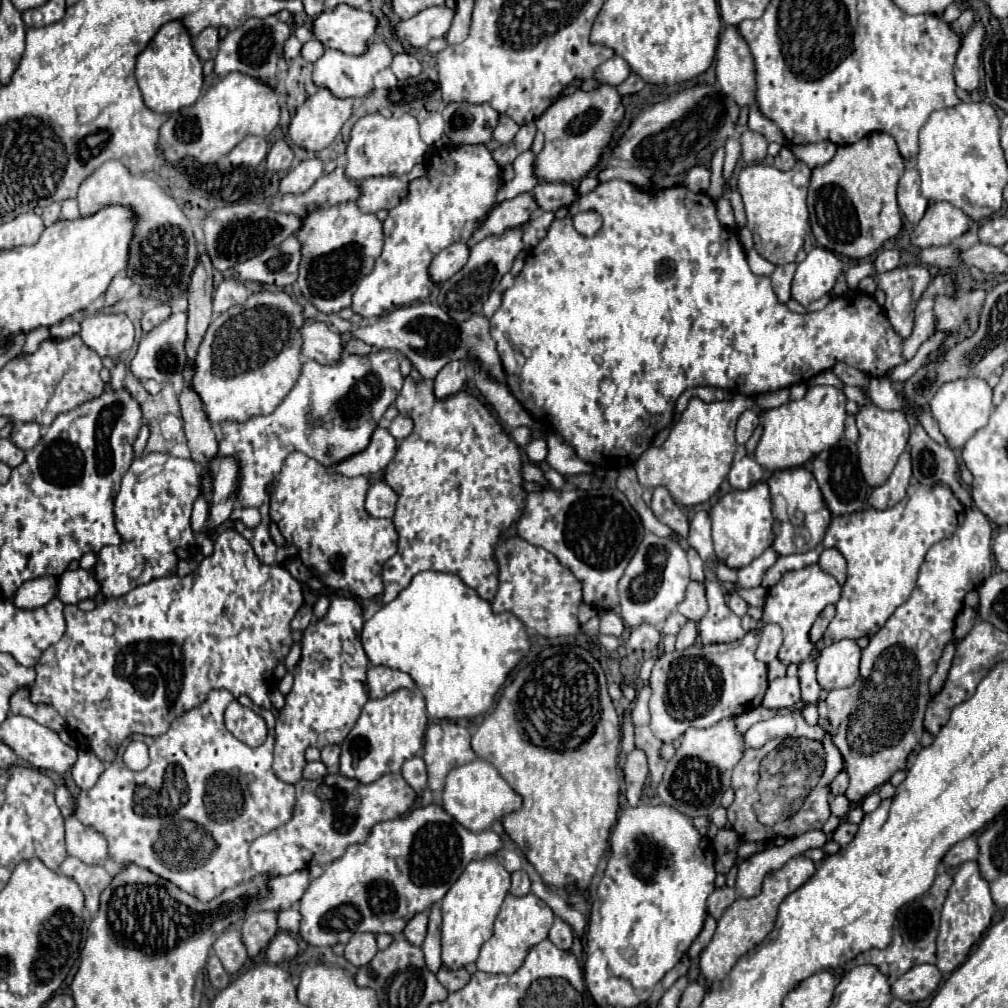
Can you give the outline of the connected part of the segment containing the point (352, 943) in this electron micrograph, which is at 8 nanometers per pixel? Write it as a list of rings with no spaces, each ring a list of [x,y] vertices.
[[[355,933],[345,945],[345,959],[355,967],[367,965],[377,953],[377,943],[373,933]]]

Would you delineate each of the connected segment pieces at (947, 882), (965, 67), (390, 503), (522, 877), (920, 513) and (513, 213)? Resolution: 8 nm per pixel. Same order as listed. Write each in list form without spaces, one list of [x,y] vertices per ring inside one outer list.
[[[939,873],[933,887],[919,899],[907,903],[899,915],[897,915],[897,923],[893,927],[893,943],[885,949],[871,949],[871,951],[865,951],[861,955],[857,955],[855,959],[851,959],[847,965],[845,965],[845,971],[849,971],[851,967],[857,967],[857,965],[875,965],[885,977],[889,977],[891,981],[897,979],[899,975],[903,975],[907,969],[911,969],[913,965],[919,965],[919,963],[935,963],[935,939],[937,939],[937,931],[939,931],[939,915],[941,915],[941,907],[943,907],[943,901],[947,897],[947,891],[951,887],[953,879],[949,873]]]
[[[975,17],[969,31],[963,35],[961,49],[959,49],[955,65],[953,65],[955,83],[957,83],[957,87],[961,87],[965,91],[975,91],[979,86],[983,41],[985,41],[985,27],[983,27],[983,21],[979,17]]]
[[[377,481],[367,491],[365,509],[373,517],[387,517],[387,519],[391,519],[393,511],[395,511],[395,501],[397,501],[395,491],[385,481]]]
[[[515,871],[511,875],[511,895],[517,895],[517,897],[523,897],[531,891],[531,881],[529,881],[529,875],[525,871]]]
[[[911,485],[907,489],[907,497],[889,509],[881,511],[869,507],[859,513],[833,517],[819,547],[803,555],[779,557],[777,563],[765,573],[763,587],[773,587],[787,571],[807,567],[807,559],[819,559],[823,549],[837,547],[847,559],[847,581],[841,589],[837,615],[829,623],[823,641],[825,645],[831,645],[841,639],[871,637],[871,633],[875,635],[893,611],[909,599],[927,549],[941,539],[951,537],[959,527],[958,515],[963,514],[963,505],[947,485]]]
[[[521,193],[521,195],[513,197],[513,199],[497,203],[487,213],[487,219],[481,223],[479,231],[475,231],[475,235],[467,243],[475,245],[481,239],[485,239],[487,235],[501,235],[509,227],[521,227],[521,225],[529,223],[531,213],[535,209],[537,209],[537,205],[535,205],[531,193]]]

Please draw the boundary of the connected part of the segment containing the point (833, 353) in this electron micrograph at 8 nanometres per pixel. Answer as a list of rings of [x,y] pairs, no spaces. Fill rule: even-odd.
[[[613,179],[607,183],[597,185],[595,191],[581,195],[575,203],[569,207],[569,215],[565,219],[555,219],[545,235],[545,239],[539,241],[539,245],[527,255],[525,267],[521,275],[517,275],[515,285],[503,293],[503,303],[495,311],[495,315],[489,319],[491,323],[491,337],[497,343],[497,351],[501,355],[505,373],[507,373],[507,387],[515,395],[515,399],[537,419],[545,419],[545,423],[563,435],[563,439],[577,451],[577,455],[599,467],[629,467],[639,459],[639,455],[647,449],[651,433],[657,433],[665,429],[673,421],[675,401],[685,389],[697,387],[697,385],[713,385],[721,389],[729,389],[731,393],[745,393],[745,395],[761,395],[779,391],[785,387],[791,387],[795,383],[805,383],[811,377],[815,377],[821,371],[833,369],[837,363],[847,363],[855,369],[861,369],[867,375],[887,375],[889,369],[905,363],[903,359],[903,339],[895,333],[895,329],[889,325],[885,311],[875,301],[875,297],[865,293],[849,293],[849,297],[833,297],[831,303],[815,313],[793,313],[787,309],[787,305],[779,303],[769,277],[753,275],[743,245],[739,243],[737,233],[727,231],[719,219],[717,219],[717,207],[715,201],[707,193],[693,193],[685,185],[675,185],[669,189],[651,189],[641,191],[639,187]],[[579,211],[597,211],[603,217],[603,227],[593,237],[583,237],[575,231],[571,215]]]

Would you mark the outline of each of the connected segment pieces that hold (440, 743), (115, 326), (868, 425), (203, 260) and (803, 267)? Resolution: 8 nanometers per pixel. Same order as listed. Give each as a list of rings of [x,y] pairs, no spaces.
[[[437,721],[427,727],[423,761],[427,765],[431,791],[443,791],[447,773],[475,759],[477,755],[471,749],[471,733],[467,727],[455,721]]]
[[[95,313],[81,321],[81,339],[101,357],[119,357],[133,345],[133,323],[125,313]]]
[[[869,401],[867,405],[859,407],[857,429],[859,429],[859,441],[857,441],[859,467],[861,467],[861,473],[863,473],[863,479],[871,487],[879,487],[879,485],[883,485],[887,481],[887,477],[891,475],[891,471],[893,471],[899,455],[907,447],[909,421],[907,421],[907,417],[905,417],[903,411],[883,411],[883,409],[875,407]]]
[[[201,253],[195,271],[191,275],[191,283],[187,289],[189,295],[189,323],[187,323],[187,355],[195,357],[197,347],[211,323],[211,295],[213,295],[213,267],[207,253]]]
[[[815,247],[807,253],[805,261],[797,265],[791,285],[791,297],[807,307],[811,301],[829,293],[839,275],[843,275],[843,261],[825,247]]]

